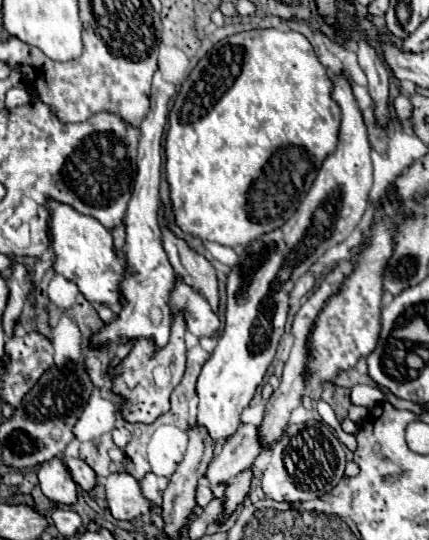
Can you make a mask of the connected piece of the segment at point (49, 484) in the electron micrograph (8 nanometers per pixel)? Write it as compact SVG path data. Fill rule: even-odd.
M59 456L51 458L49 462L43 462L37 470L41 490L47 498L59 502L59 504L75 504L77 502L77 484L69 472L69 468L63 464Z

